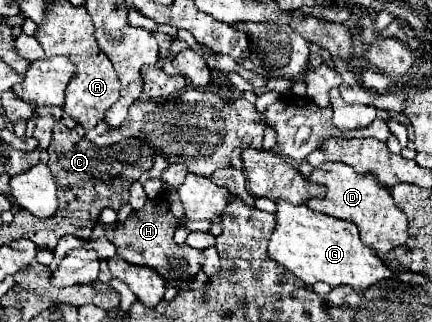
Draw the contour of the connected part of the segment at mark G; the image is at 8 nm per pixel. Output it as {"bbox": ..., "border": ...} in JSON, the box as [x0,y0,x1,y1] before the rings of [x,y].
{"bbox":[268,202,392,292],"border":[[[278,202],[276,206],[278,224],[268,242],[268,252],[280,266],[288,268],[306,286],[326,282],[336,288],[346,284],[356,292],[364,292],[372,284],[392,276],[392,270],[384,264],[384,260],[366,244],[362,244],[356,224],[312,212],[306,204],[294,206],[288,202]]]}

